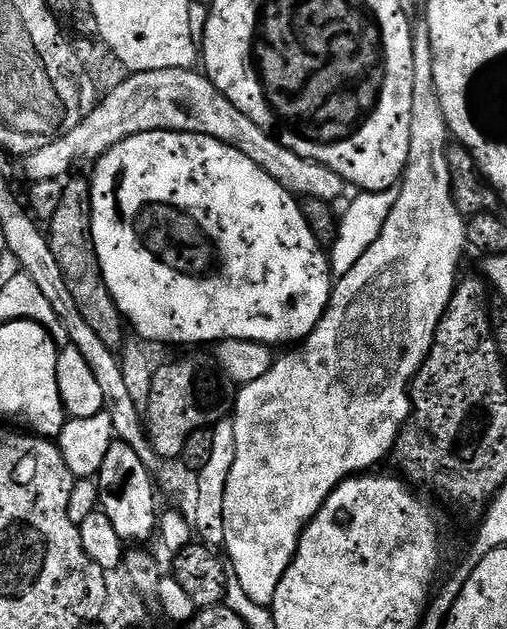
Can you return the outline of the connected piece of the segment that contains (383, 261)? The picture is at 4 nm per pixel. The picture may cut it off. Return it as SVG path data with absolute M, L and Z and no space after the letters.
M417 18L412 24L412 44L414 45L414 101L410 105L410 157L408 158L408 167L404 170L404 178L399 184L398 190L400 196L398 201L394 201L394 209L390 209L390 217L386 217L386 225L382 229L382 233L378 237L378 241L374 241L374 245L370 245L370 249L364 254L358 261L358 265L354 265L354 269L350 269L350 273L339 276L335 280L332 288L332 296L328 302L328 307L324 310L324 316L318 321L318 325L314 328L310 334L303 339L303 341L289 355L284 355L273 362L272 368L270 368L266 374L262 377L258 377L258 381L253 383L245 383L239 388L238 394L234 399L234 418L232 424L234 425L234 445L236 446L236 452L234 453L234 465L230 468L230 481L226 481L226 505L224 506L224 520L226 521L226 537L224 538L223 550L228 551L226 554L227 562L230 564L231 574L238 577L238 585L242 585L242 589L245 593L250 596L250 601L254 601L258 605L263 607L271 608L272 602L274 601L274 593L278 593L278 581L282 581L282 577L286 573L286 569L292 564L292 558L294 553L298 549L298 541L300 535L304 532L304 527L308 524L311 519L318 513L318 509L322 509L322 505L326 501L326 497L330 497L330 493L334 493L334 489L344 479L350 479L354 475L361 473L368 473L373 470L372 467L375 463L380 463L386 457L391 456L392 449L396 445L396 438L400 435L400 430L404 428L404 423L408 420L408 415L412 411L412 397L410 394L410 388L412 381L415 379L417 372L420 371L421 365L424 363L424 359L430 353L432 348L432 342L436 336L436 330L438 325L442 321L442 317L446 313L448 308L448 302L452 300L452 292L456 289L458 282L458 276L456 276L456 270L460 267L460 258L463 257L464 251L466 252L466 219L465 216L460 214L460 210L456 207L456 202L452 196L452 182L450 181L450 165L446 161L446 153L448 152L448 145L450 142L450 132L448 130L448 122L446 117L442 113L442 105L440 104L440 95L436 92L436 86L434 85L434 53L432 52L432 46L430 45L430 29L428 28L427 18Z

